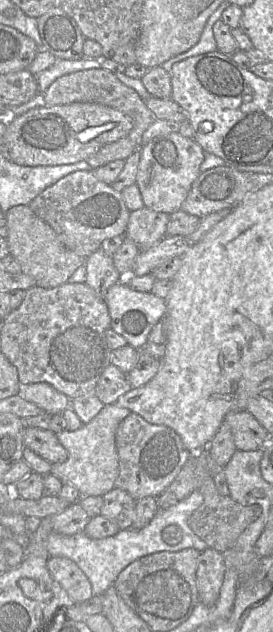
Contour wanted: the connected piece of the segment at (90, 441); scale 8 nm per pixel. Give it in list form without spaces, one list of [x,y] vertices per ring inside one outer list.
[[[116,404],[104,408],[88,423],[75,431],[64,430],[56,433],[64,446],[68,457],[63,463],[52,464],[51,474],[63,484],[74,486],[81,497],[104,496],[115,488],[119,473],[119,456],[116,447],[116,430],[120,423],[132,413],[125,407]]]

